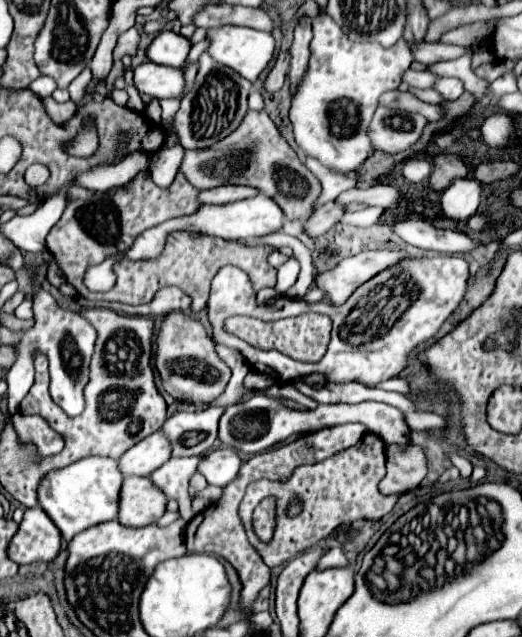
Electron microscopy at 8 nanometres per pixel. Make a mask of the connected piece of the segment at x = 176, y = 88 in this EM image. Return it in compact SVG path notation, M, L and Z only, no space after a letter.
M145 62L135 68L135 88L151 98L181 98L185 92L183 68L167 68Z

